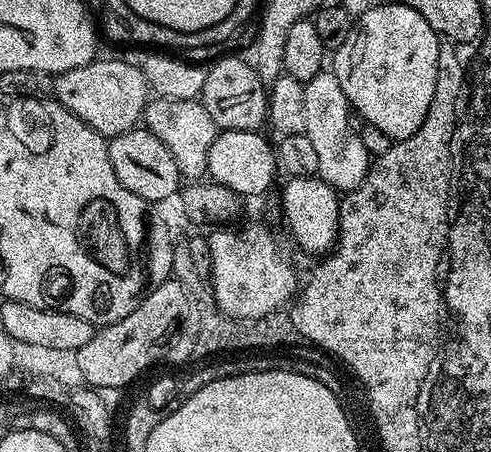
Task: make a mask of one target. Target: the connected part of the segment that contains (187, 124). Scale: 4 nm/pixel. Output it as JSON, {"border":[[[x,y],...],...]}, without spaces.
{"border":[[[155,97],[147,102],[142,124],[167,148],[173,163],[179,168],[180,178],[195,183],[208,176],[209,147],[213,147],[217,130],[202,100]]]}

